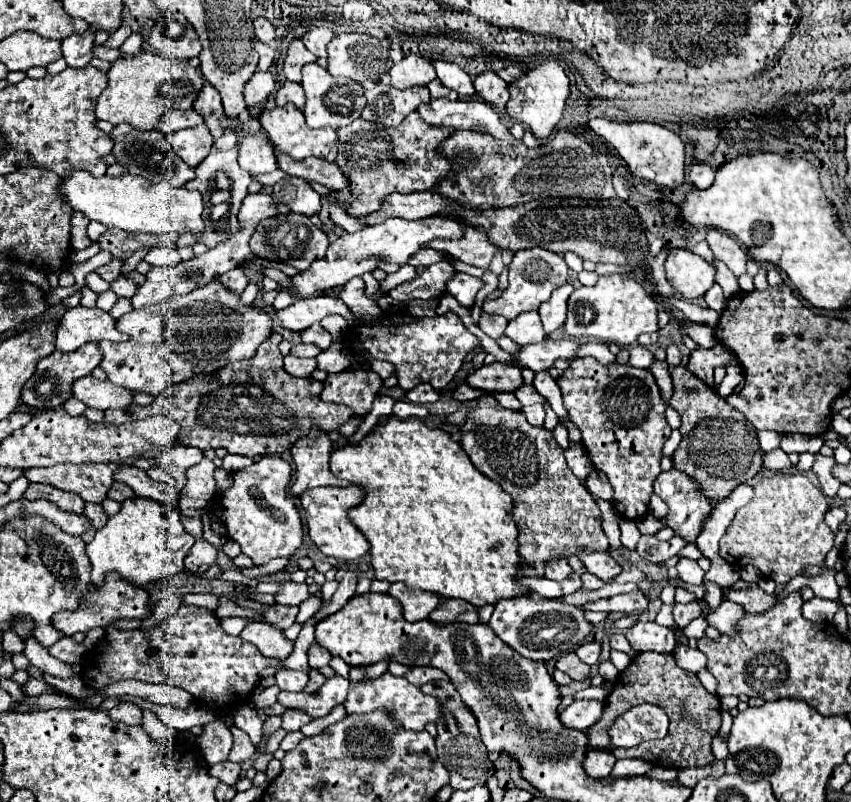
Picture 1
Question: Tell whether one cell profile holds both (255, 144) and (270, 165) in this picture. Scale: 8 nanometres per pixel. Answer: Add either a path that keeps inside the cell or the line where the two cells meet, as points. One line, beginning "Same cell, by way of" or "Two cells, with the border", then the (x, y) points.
Same cell, by way of (261, 165)

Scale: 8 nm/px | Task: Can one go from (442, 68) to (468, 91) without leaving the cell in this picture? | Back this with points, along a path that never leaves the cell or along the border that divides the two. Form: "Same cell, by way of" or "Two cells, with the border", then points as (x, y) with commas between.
Same cell, by way of (467, 87)

